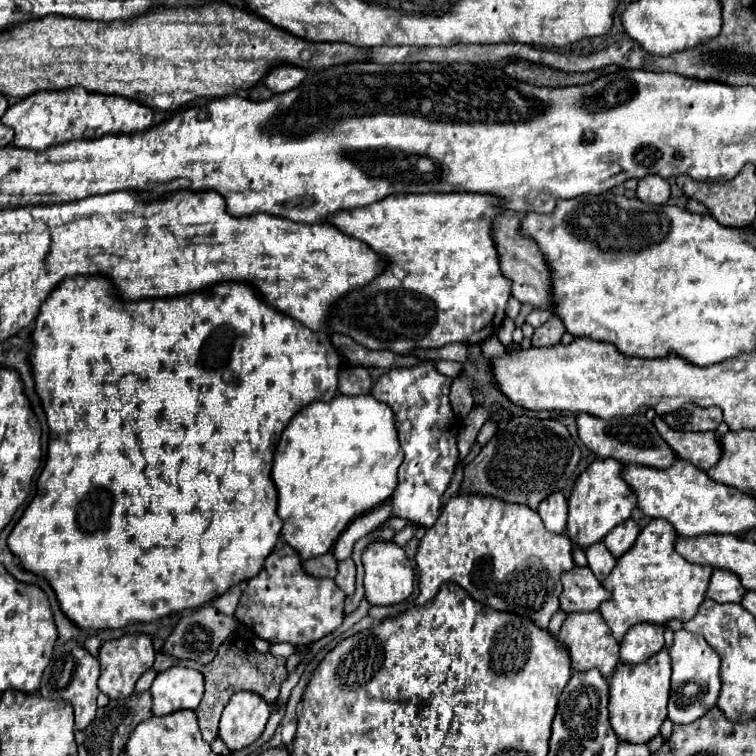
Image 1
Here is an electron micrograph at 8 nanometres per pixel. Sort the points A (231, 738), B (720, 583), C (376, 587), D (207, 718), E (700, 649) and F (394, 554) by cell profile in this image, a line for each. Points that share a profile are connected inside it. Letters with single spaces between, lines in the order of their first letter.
A
B
C F
D
E

